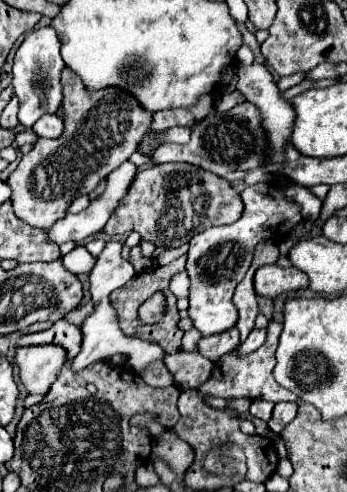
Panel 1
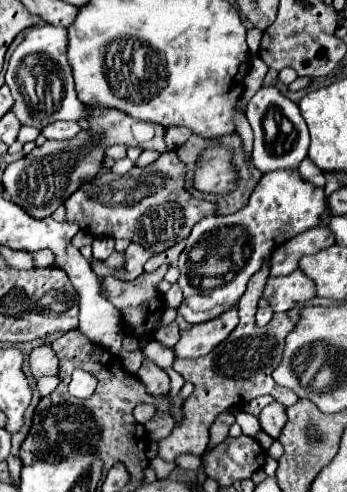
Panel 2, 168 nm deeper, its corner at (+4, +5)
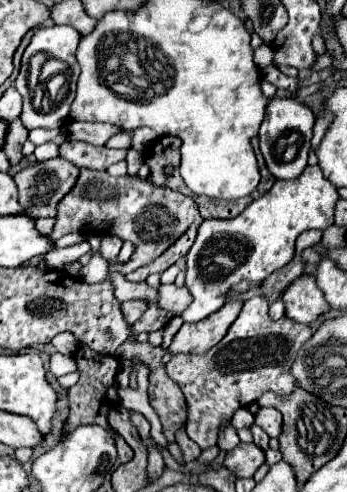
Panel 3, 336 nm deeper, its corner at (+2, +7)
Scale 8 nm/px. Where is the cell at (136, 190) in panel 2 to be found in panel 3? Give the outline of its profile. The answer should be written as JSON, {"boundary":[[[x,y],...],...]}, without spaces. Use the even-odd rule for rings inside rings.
{"boundary":[[[81,168],[77,184],[69,192],[69,200],[59,202],[57,206],[55,226],[49,238],[55,242],[69,232],[93,232],[99,222],[101,228],[107,232],[109,224],[111,234],[119,236],[121,240],[129,240],[137,246],[129,264],[109,266],[109,274],[113,272],[129,274],[139,266],[149,264],[157,256],[161,256],[193,224],[197,216],[199,216],[197,204],[189,196],[183,196],[167,188],[157,188],[149,180],[139,180],[137,176],[115,178],[109,176],[107,172]]]}

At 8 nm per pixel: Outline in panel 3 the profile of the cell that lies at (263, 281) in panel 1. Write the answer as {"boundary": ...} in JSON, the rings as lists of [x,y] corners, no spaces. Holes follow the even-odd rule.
{"boundary":[[[301,276],[291,282],[281,298],[285,302],[285,316],[299,324],[311,324],[321,314],[331,310],[315,278],[311,276]]]}

